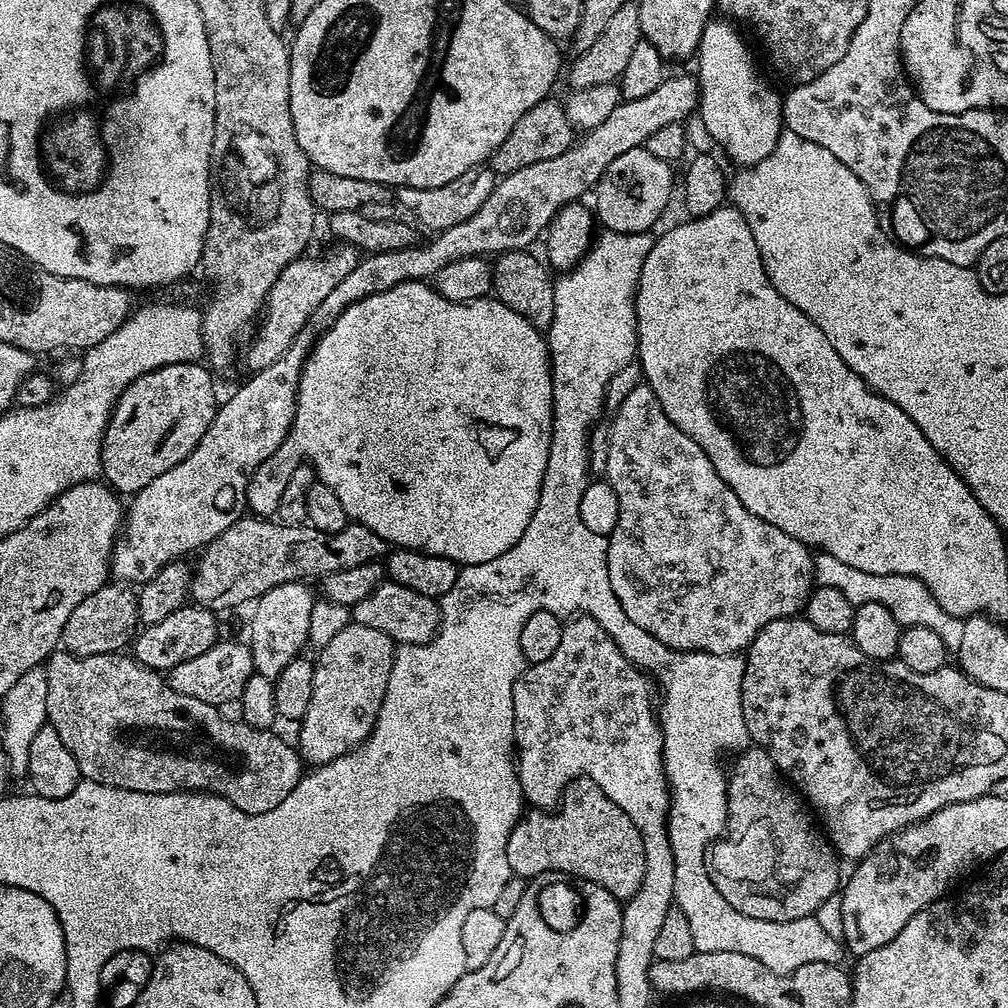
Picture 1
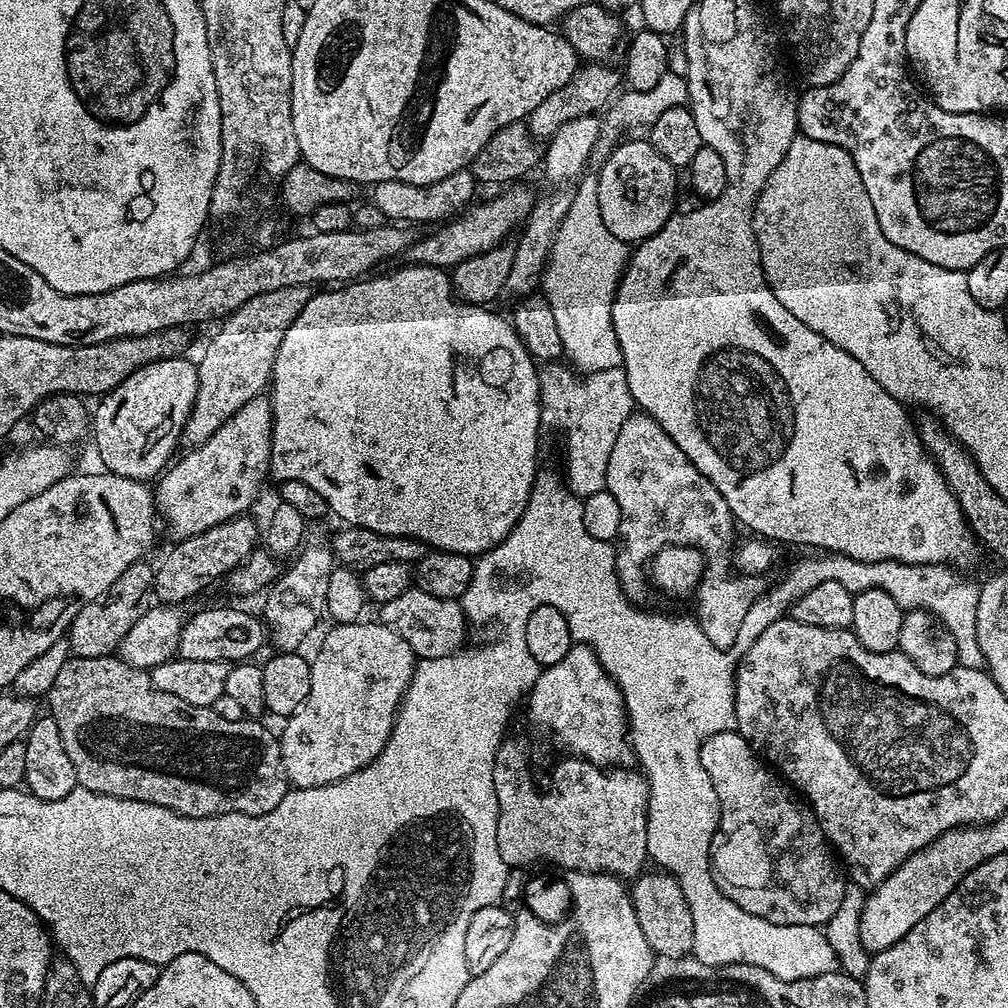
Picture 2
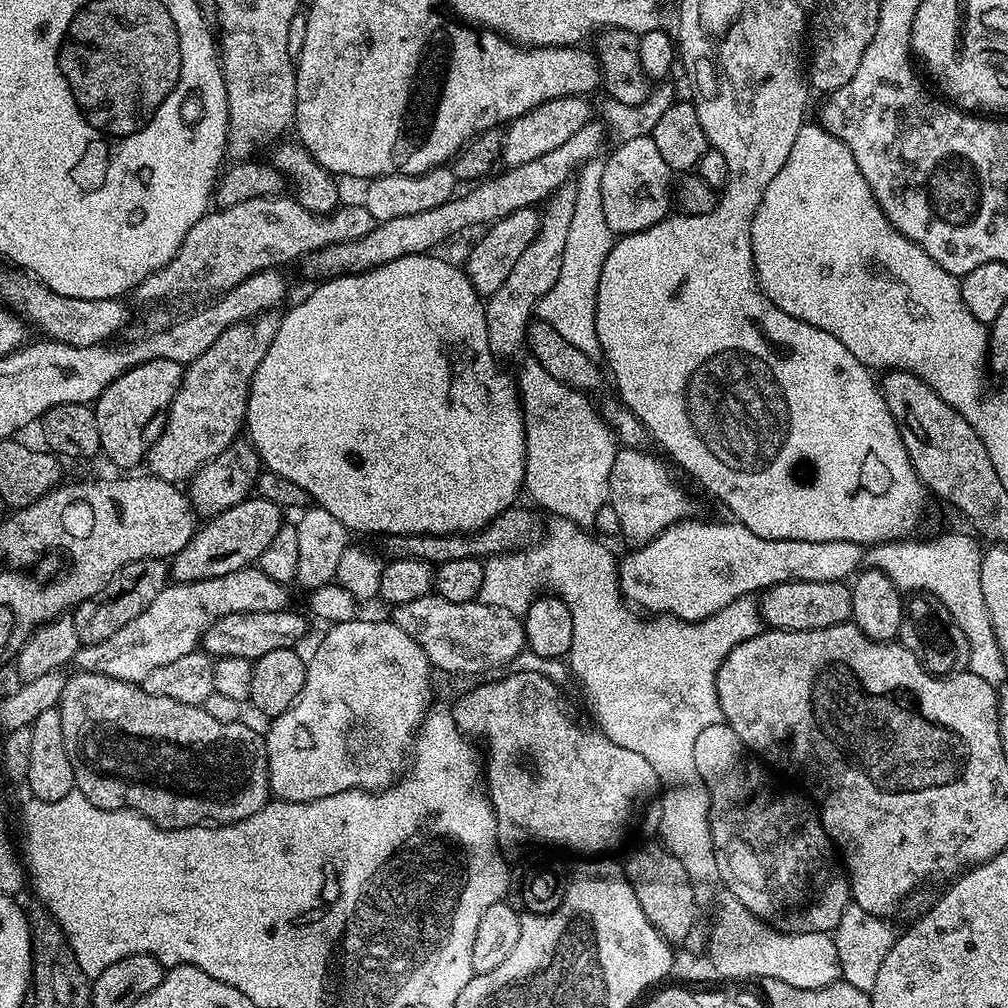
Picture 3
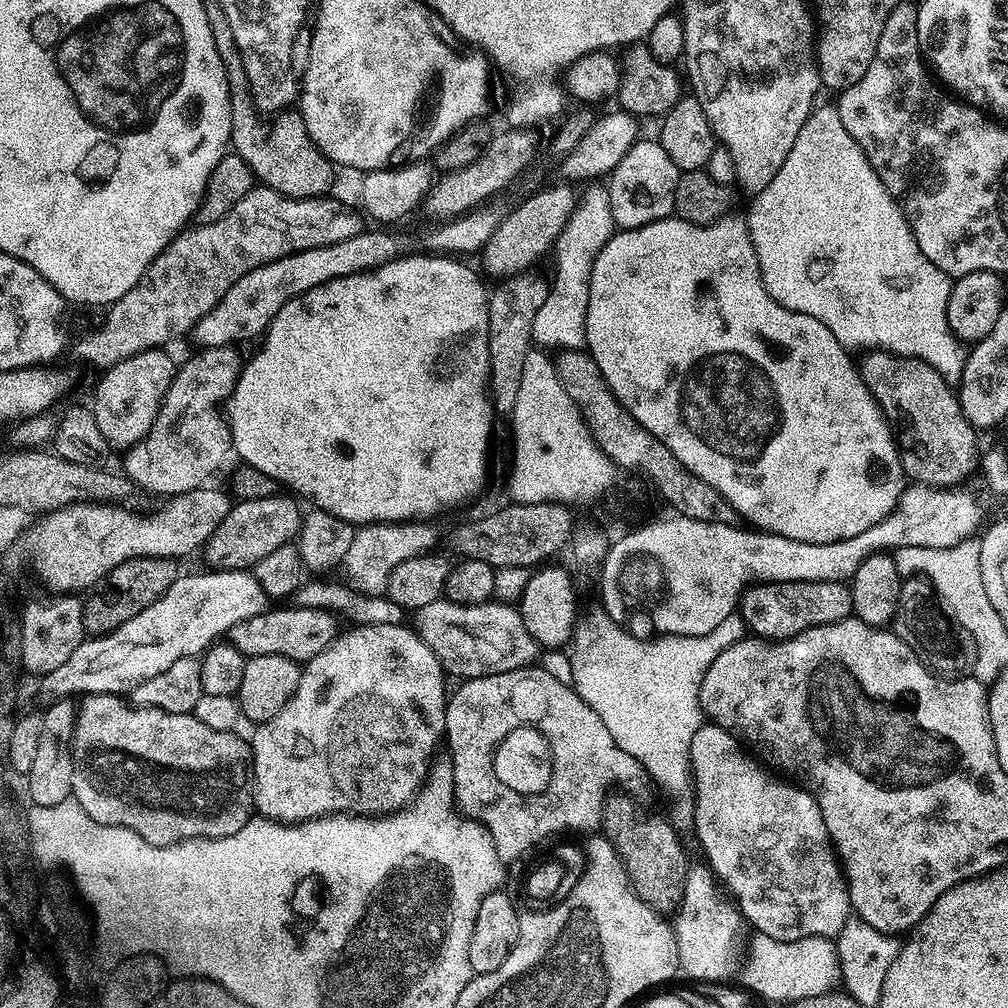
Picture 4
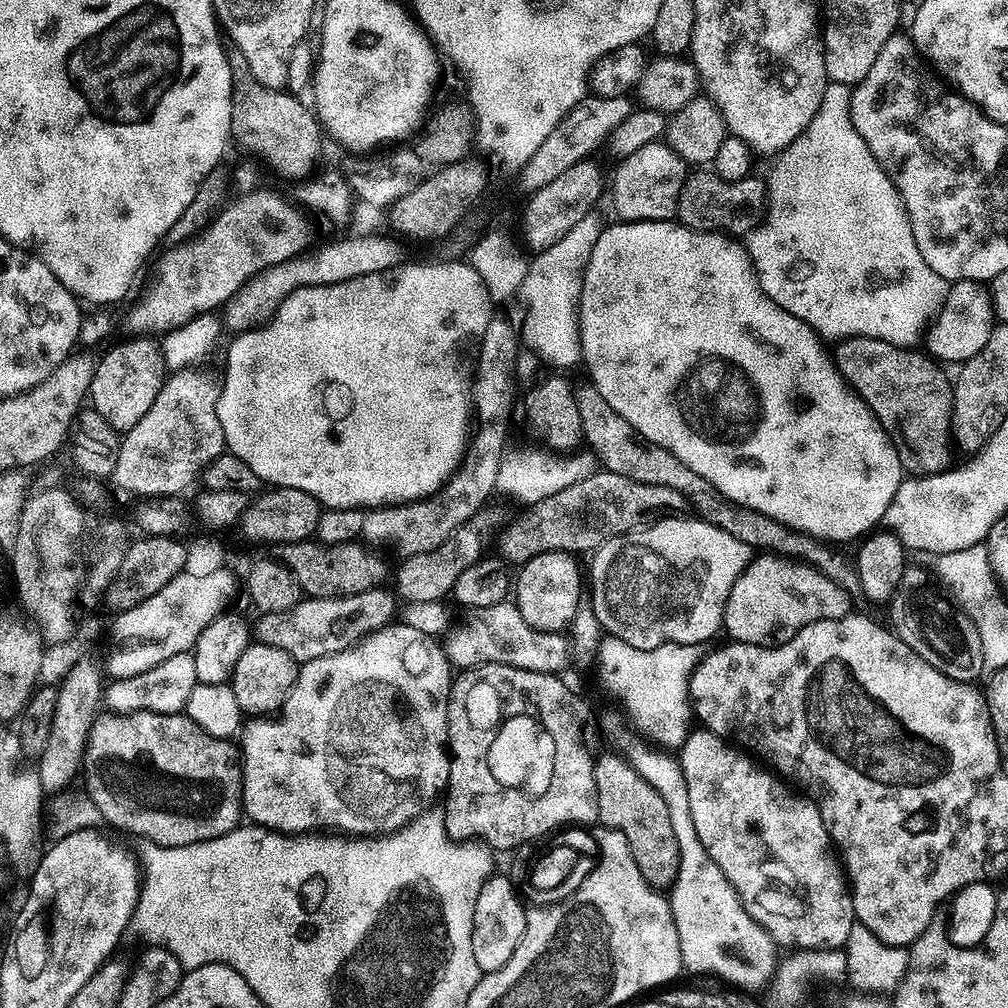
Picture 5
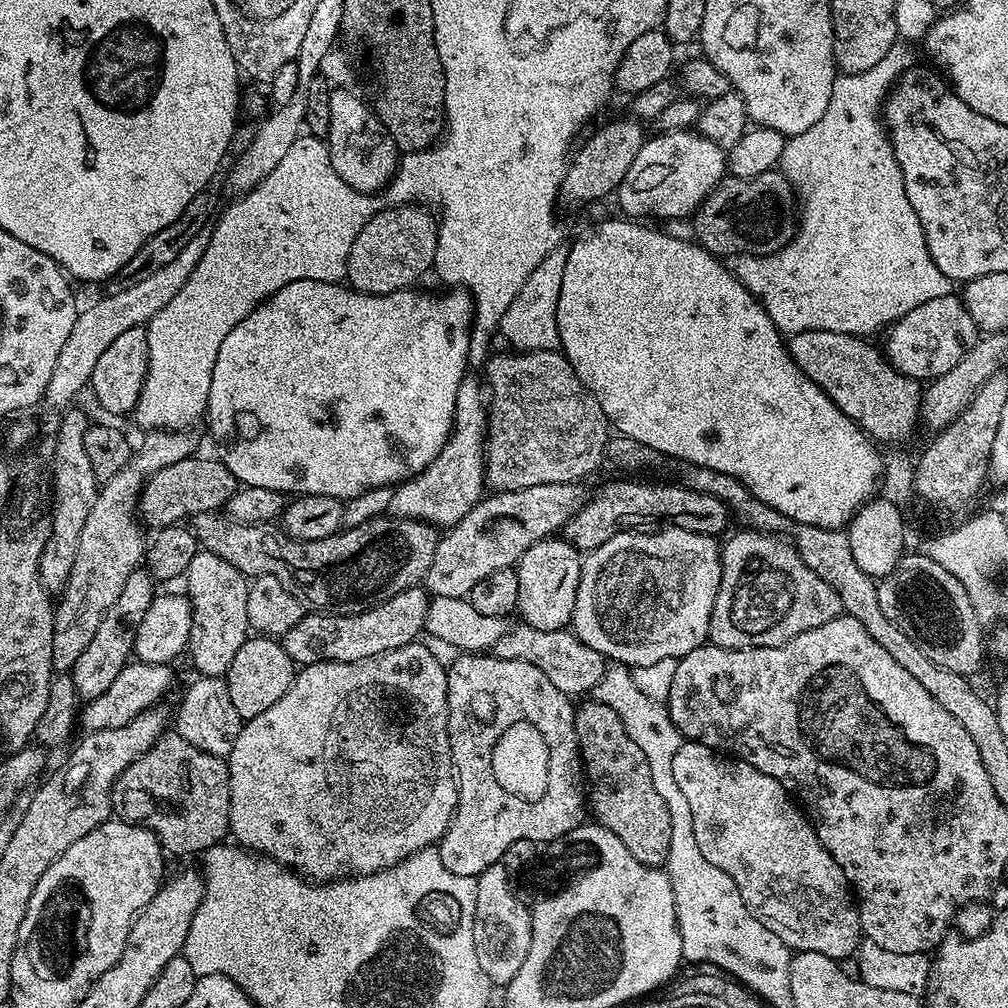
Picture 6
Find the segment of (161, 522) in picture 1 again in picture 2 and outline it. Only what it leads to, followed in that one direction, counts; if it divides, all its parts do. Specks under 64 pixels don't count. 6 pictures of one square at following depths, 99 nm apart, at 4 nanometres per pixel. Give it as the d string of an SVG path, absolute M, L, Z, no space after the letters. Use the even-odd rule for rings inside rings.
M263 395L253 397L233 416L228 416L226 422L206 438L206 442L195 445L182 456L154 484L155 507L164 514L177 541L202 534L249 511L248 507L260 492L264 475L267 477L270 472L271 403Z

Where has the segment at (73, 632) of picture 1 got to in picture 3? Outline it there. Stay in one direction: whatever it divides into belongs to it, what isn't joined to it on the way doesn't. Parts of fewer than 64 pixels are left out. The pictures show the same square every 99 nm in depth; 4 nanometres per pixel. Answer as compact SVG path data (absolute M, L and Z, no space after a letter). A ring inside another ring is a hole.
M147 556L145 560L130 562L117 576L110 578L110 582L106 582L97 596L77 604L71 613L81 645L106 642L106 638L118 634L118 630L122 630L126 622L134 622L134 618L138 618L138 614L142 614L142 610L146 610L146 606L150 606L169 583L170 568L163 559Z

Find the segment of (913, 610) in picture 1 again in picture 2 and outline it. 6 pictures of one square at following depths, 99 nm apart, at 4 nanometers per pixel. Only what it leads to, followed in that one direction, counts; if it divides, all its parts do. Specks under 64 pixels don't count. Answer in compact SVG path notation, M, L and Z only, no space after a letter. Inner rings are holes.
M822 554L818 560L800 560L796 566L787 571L792 584L788 588L780 588L789 602L802 598L814 586L822 582L839 582L852 593L864 590L886 590L894 602L905 610L923 610L937 616L954 636L957 653L962 657L965 668L984 668L982 646L978 646L978 630L976 629L976 611L980 601L979 587L974 583L963 584L951 567L943 564L899 564L897 560L882 562L862 562L849 556L839 554Z

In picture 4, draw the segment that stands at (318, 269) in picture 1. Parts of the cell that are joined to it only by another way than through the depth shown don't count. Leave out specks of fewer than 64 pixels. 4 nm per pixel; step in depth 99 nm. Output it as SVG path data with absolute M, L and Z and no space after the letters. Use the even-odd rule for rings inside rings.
M235 347L206 348L197 351L197 356L189 358L176 369L176 376L170 382L170 390L166 390L166 398L160 403L158 418L154 418L154 426L144 436L144 439L127 449L124 460L123 475L127 476L137 489L157 492L163 498L181 496L195 488L205 487L208 480L224 464L228 452L233 451L232 434L228 430L227 419L222 415L222 405L232 395L236 379L240 376L242 356Z

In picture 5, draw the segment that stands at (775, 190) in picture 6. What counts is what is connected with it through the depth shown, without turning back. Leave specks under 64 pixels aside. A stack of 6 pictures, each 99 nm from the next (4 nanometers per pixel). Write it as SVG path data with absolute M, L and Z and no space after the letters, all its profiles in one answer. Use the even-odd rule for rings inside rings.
M693 171L680 191L675 219L683 227L699 232L723 233L731 238L747 237L764 223L770 201L767 183L756 179L755 175L751 175L738 182L726 182L715 171Z

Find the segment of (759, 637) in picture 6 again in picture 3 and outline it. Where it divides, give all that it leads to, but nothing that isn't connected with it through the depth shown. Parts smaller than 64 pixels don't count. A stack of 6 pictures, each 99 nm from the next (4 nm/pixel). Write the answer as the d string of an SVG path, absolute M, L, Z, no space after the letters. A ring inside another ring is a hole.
M792 580L767 589L759 597L760 617L769 629L778 630L822 630L830 626L849 623L852 619L852 590L847 583L806 582Z

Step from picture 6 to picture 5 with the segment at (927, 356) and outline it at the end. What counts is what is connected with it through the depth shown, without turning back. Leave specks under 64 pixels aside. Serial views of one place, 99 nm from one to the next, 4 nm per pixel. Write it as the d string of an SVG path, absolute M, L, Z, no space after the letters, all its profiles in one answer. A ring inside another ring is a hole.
M957 280L949 287L946 302L935 314L927 329L927 355L940 362L944 362L943 360L963 362L974 358L978 350L986 346L986 338L990 338L993 327L994 313L989 289L975 280Z

